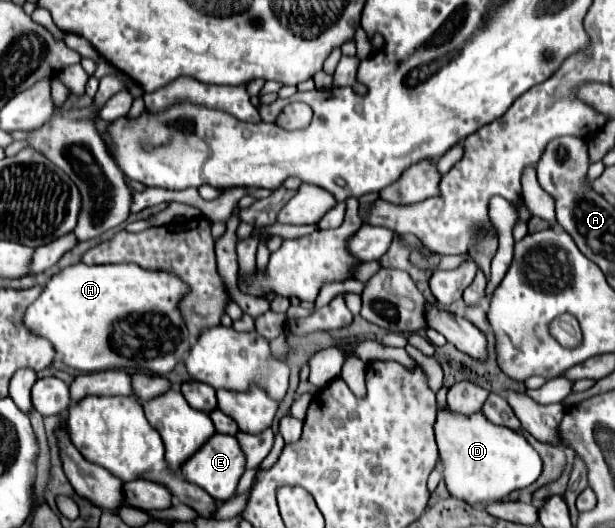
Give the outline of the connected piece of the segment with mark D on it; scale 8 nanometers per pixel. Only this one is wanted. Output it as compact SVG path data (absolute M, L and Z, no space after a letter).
M437 408L435 440L449 494L469 504L499 502L509 492L533 484L543 470L539 454L523 434L495 426L483 414L455 414L453 410Z

